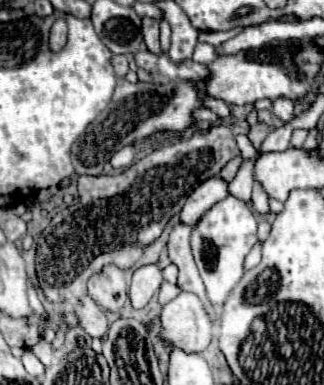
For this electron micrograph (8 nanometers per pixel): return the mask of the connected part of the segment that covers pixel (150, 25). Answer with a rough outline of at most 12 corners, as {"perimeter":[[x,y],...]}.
{"perimeter":[[142,18],[142,36],[148,50],[162,52],[156,20]]}

